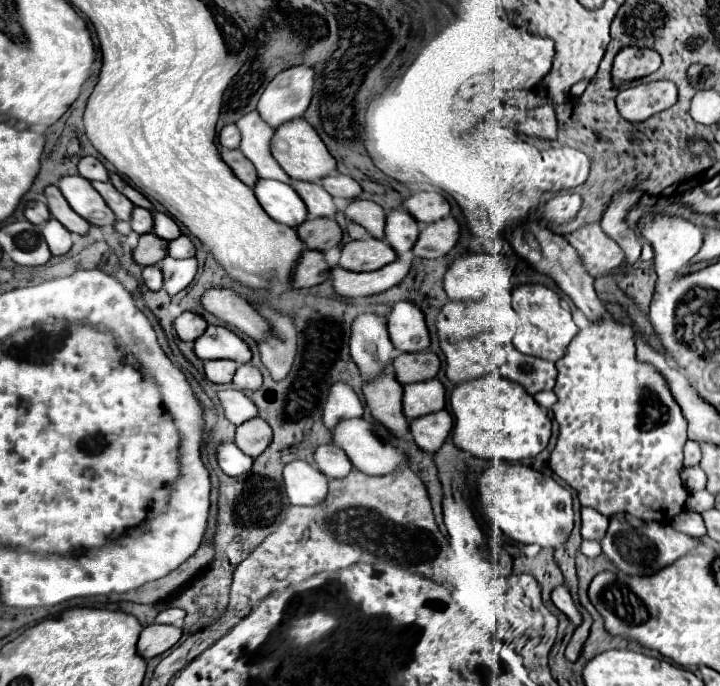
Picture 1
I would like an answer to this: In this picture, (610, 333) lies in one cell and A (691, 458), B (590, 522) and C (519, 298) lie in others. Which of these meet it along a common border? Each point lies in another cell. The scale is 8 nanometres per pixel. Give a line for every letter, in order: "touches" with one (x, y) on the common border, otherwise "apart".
A: touches (683, 453)
B: touches (595, 509)
C: touches (568, 346)

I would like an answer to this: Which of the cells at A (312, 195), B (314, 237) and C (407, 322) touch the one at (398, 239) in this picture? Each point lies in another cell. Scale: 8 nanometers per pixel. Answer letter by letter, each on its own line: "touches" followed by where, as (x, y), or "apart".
A: apart
B: apart
C: apart

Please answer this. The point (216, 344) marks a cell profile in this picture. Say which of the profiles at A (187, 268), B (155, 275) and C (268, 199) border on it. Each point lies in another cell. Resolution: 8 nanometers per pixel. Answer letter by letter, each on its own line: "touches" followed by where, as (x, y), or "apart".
A: apart
B: apart
C: apart

